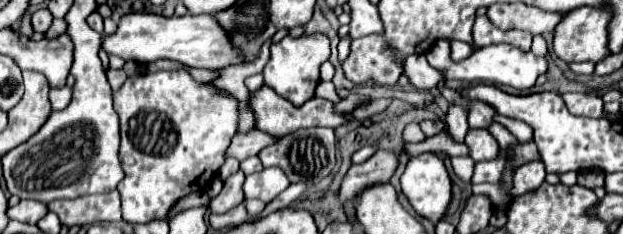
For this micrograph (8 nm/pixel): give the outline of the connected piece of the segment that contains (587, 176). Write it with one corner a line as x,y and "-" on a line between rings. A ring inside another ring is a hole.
595,169
595,171
587,171
587,173
579,173
579,185
587,187
587,189
595,189
595,187
605,187
605,175

